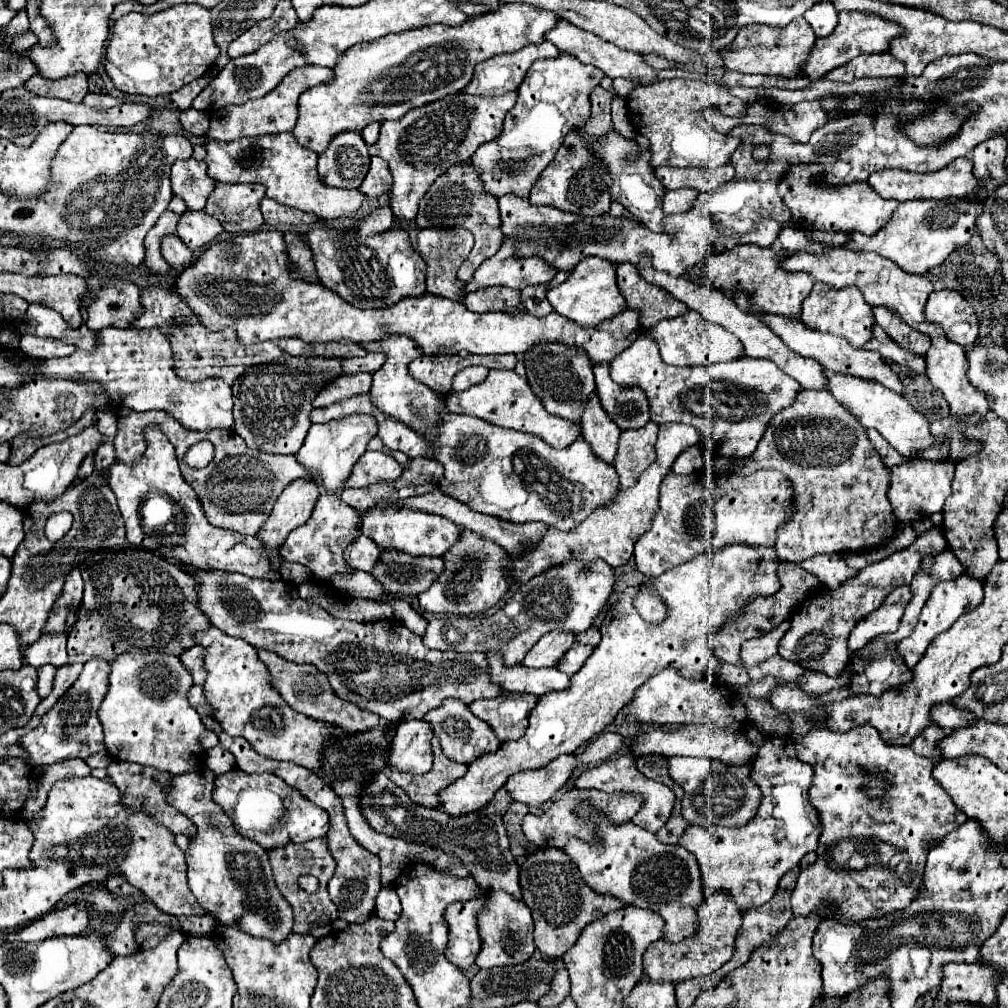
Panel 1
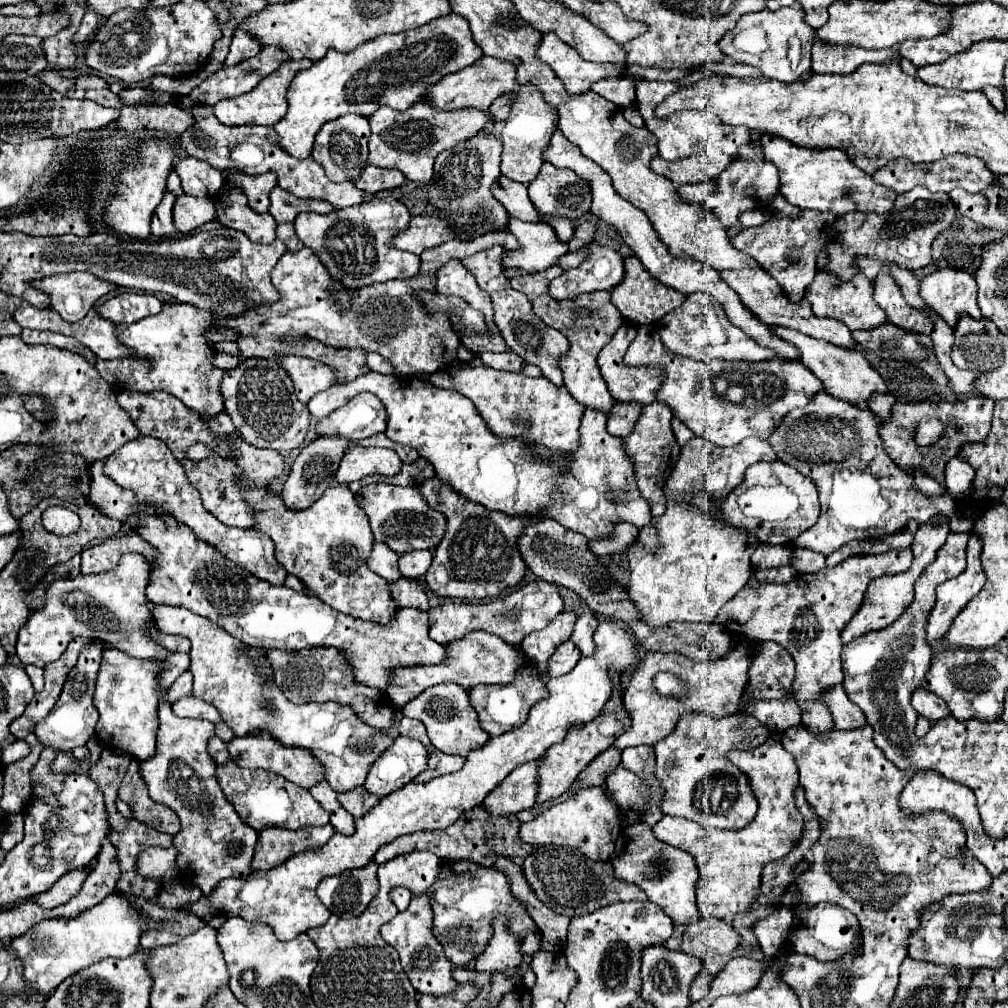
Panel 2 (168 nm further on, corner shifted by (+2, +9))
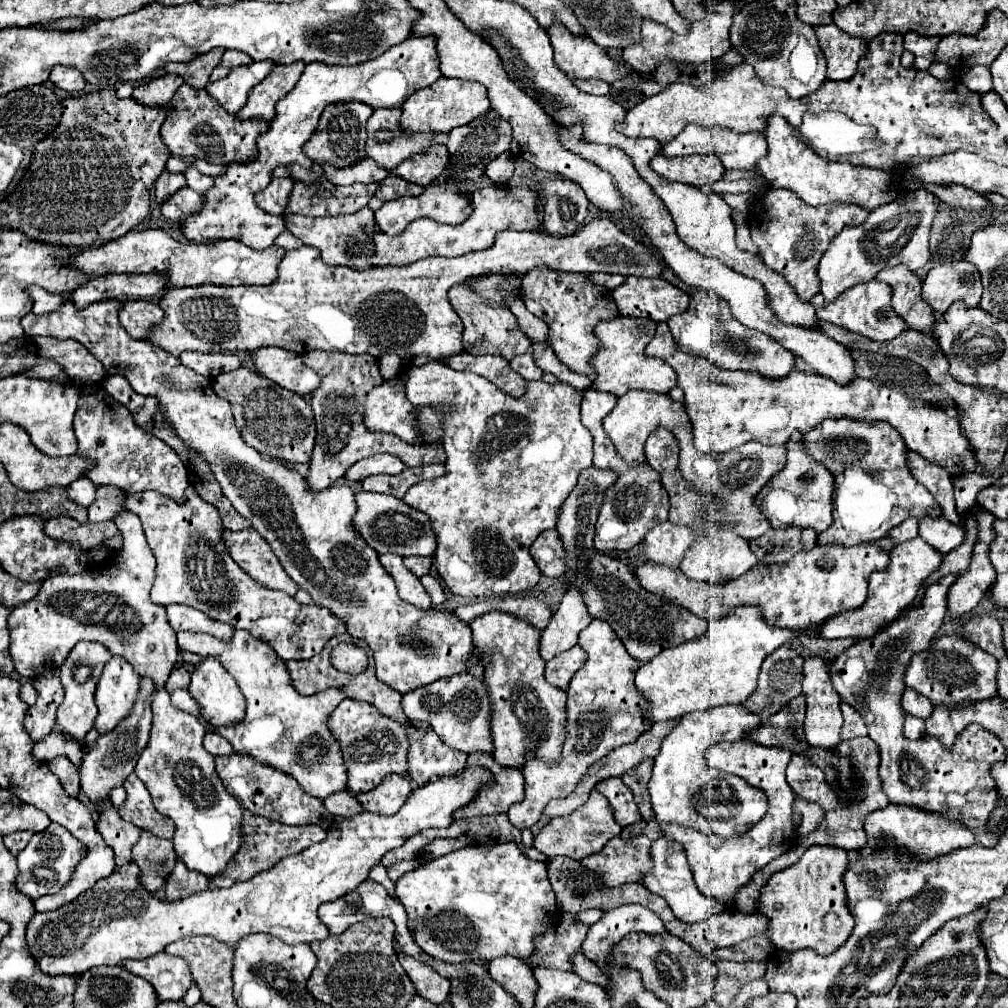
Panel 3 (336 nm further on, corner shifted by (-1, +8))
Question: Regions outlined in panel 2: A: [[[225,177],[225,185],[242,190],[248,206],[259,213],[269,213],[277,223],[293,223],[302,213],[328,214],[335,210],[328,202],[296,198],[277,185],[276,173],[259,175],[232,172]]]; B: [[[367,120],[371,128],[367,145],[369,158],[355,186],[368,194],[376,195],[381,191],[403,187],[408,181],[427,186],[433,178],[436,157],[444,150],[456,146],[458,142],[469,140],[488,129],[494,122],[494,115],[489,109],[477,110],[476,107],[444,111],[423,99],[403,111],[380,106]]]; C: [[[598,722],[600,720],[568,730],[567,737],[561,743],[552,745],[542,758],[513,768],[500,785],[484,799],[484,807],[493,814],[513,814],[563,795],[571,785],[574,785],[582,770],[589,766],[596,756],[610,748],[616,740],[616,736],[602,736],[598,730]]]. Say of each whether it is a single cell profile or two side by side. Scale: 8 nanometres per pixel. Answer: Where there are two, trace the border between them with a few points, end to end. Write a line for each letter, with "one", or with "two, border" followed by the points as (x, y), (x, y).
A: two, border (276, 184), (268, 194), (269, 205), (266, 210), (267, 212)
B: two, border (368, 162), (374, 165), (395, 168), (407, 181)
C: two, border (540, 760), (538, 768), (539, 786), (536, 793), (537, 804)

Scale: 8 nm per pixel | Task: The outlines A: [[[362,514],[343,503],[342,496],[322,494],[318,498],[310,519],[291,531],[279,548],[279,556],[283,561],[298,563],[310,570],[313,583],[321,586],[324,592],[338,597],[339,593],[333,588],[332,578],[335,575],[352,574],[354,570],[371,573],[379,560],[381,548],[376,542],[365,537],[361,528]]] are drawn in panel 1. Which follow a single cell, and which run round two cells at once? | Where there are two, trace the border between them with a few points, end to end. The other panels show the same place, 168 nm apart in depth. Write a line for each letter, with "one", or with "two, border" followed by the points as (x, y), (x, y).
A: two, border (362, 533), (343, 553), (346, 562), (355, 569)

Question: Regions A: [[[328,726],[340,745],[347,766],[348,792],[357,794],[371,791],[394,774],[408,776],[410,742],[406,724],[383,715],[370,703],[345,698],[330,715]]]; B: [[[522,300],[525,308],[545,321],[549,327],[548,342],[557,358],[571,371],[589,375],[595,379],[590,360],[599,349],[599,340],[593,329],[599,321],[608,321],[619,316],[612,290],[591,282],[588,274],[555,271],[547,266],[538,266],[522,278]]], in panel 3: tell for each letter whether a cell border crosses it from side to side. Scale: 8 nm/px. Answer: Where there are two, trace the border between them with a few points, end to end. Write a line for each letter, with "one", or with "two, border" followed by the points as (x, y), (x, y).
A: one
B: one

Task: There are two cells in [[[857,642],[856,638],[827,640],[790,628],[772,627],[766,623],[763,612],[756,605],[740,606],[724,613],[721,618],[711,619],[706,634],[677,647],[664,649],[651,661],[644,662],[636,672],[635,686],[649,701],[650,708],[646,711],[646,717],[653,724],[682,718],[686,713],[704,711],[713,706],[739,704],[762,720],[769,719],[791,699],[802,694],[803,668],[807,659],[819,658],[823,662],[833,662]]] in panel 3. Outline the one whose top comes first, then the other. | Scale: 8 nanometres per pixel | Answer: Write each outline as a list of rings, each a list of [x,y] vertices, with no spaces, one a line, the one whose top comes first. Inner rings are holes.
[[[756,605],[735,607],[721,618],[711,619],[706,634],[664,649],[636,672],[635,686],[650,704],[646,717],[655,724],[713,706],[743,704],[755,691],[765,658],[778,647],[806,635],[790,628],[772,627]]]
[[[808,634],[778,647],[778,650],[767,656],[762,663],[755,691],[745,700],[742,707],[756,714],[762,720],[769,719],[771,715],[775,715],[783,709],[791,699],[795,699],[799,694],[802,694],[803,668],[807,659],[819,658],[823,659],[823,662],[833,662],[834,659],[839,658],[839,655],[857,642],[859,641],[856,638],[827,640]]]

